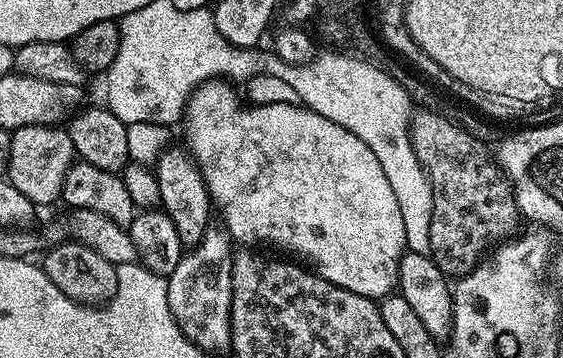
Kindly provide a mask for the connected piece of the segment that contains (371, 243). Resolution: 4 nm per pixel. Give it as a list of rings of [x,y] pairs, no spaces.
[[[222,78],[206,80],[195,88],[190,99],[186,101],[184,113],[184,125],[186,124],[185,147],[194,160],[195,167],[201,174],[206,189],[210,195],[213,207],[222,215],[221,223],[225,231],[229,232],[231,241],[240,243],[242,246],[262,246],[258,244],[275,244],[286,252],[295,252],[303,261],[312,265],[313,271],[323,276],[328,282],[340,286],[344,290],[352,290],[352,294],[360,294],[371,298],[385,298],[398,287],[398,263],[402,255],[407,251],[406,239],[404,238],[404,218],[400,218],[400,202],[396,202],[396,194],[392,194],[392,185],[388,177],[384,175],[384,166],[380,166],[380,158],[368,150],[356,134],[344,130],[344,126],[336,126],[336,122],[328,122],[320,114],[316,114],[310,108],[294,104],[254,104],[251,108],[245,108],[233,83]]]

